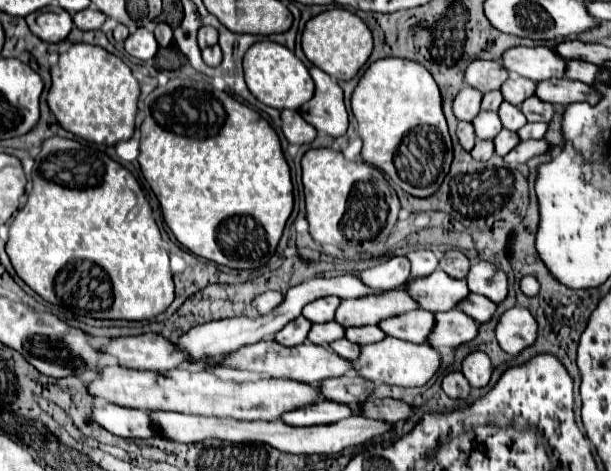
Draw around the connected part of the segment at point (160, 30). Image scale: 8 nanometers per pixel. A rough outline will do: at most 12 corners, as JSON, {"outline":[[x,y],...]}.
{"outline":[[158,23],[154,37],[160,47],[168,47],[172,41],[172,29],[166,23]]}

